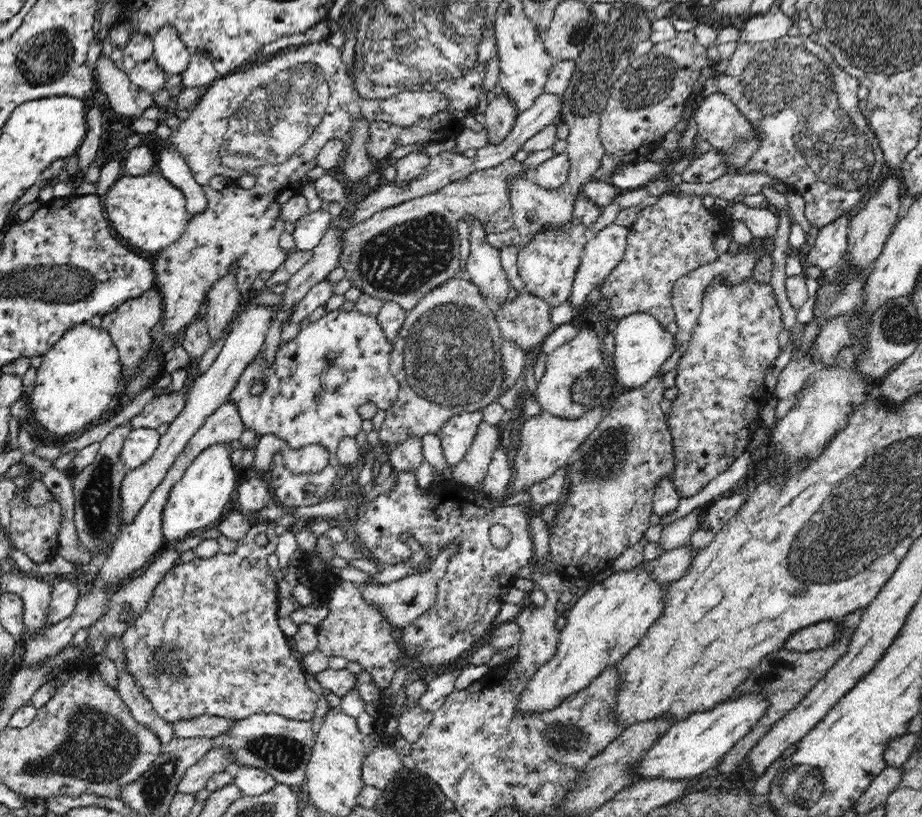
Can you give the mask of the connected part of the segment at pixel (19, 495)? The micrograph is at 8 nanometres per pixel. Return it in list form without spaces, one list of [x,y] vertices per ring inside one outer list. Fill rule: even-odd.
[[[29,483],[24,486],[24,490],[16,492],[16,496],[14,496],[10,503],[10,538],[16,550],[22,550],[22,552],[26,553],[34,563],[40,564],[50,559],[55,553],[63,514],[61,505],[55,498],[50,503],[44,504],[42,507],[28,505],[28,501],[26,501],[26,490],[28,490],[28,487]]]

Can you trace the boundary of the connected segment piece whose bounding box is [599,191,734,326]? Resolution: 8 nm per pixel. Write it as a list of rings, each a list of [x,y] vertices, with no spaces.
[[[666,191],[656,204],[645,206],[636,215],[623,257],[599,288],[600,297],[607,303],[601,315],[611,325],[630,314],[648,313],[668,326],[674,319],[671,302],[675,282],[720,256],[714,242],[727,234],[728,224],[734,220],[724,210],[706,211],[701,199],[695,194],[676,197]]]

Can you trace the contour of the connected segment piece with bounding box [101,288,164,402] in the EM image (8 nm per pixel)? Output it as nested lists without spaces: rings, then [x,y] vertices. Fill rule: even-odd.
[[[157,288],[144,292],[140,298],[128,300],[126,303],[115,308],[111,313],[102,317],[101,327],[108,331],[119,352],[122,363],[121,396],[128,402],[135,398],[141,391],[150,387],[153,380],[162,371],[163,355],[157,352],[153,346],[154,340],[150,337],[150,330],[160,325],[163,317],[162,296]]]

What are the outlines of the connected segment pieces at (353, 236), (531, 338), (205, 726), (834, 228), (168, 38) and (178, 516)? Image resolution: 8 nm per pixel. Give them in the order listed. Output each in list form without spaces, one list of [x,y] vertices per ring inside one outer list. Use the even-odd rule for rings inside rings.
[[[511,157],[494,168],[474,171],[469,177],[455,180],[430,194],[376,212],[364,222],[352,226],[341,236],[343,249],[337,266],[344,268],[345,277],[352,282],[352,287],[359,288],[363,294],[382,301],[394,302],[399,304],[402,310],[409,311],[434,287],[444,284],[459,272],[459,239],[456,225],[464,215],[472,215],[476,221],[480,221],[486,234],[501,233],[514,227],[509,182],[514,177],[524,174],[533,177],[533,171],[523,168],[518,160]]]
[[[518,294],[514,300],[492,305],[502,342],[509,340],[528,353],[555,329],[550,324],[550,306],[544,299]]]
[[[201,714],[196,718],[173,722],[173,736],[180,738],[215,737],[224,734],[235,722],[231,718],[222,718]]]
[[[848,212],[819,229],[812,246],[804,258],[803,266],[818,266],[826,276],[840,264],[848,246],[848,229],[851,223]]]
[[[170,25],[161,29],[153,38],[154,59],[158,67],[166,70],[168,77],[181,75],[189,66],[191,54],[180,41],[180,34]]]
[[[239,440],[211,444],[186,467],[182,478],[172,487],[163,511],[161,530],[166,541],[180,542],[218,523],[232,492],[236,490],[236,472],[230,454],[240,445]]]

